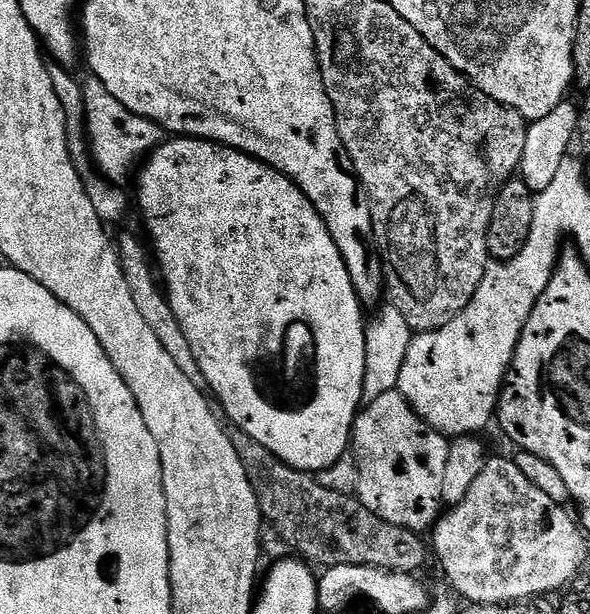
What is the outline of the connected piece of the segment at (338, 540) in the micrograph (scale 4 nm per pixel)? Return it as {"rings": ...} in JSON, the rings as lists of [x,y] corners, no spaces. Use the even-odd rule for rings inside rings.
{"rings":[[[228,425],[226,432],[233,448],[237,448],[237,456],[241,456],[241,464],[264,519],[279,529],[280,536],[296,550],[292,551],[302,561],[319,568],[379,567],[399,574],[415,574],[426,564],[429,546],[422,533],[387,523],[350,493],[338,494],[322,486],[314,473],[295,470],[280,462],[273,452],[257,444],[253,436],[241,432],[236,426]]]}

